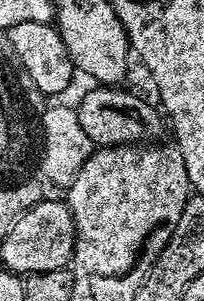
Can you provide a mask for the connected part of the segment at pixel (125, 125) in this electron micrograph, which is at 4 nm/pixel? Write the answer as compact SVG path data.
M92 86L77 103L77 120L90 142L99 146L137 145L155 141L164 130L161 111L118 86Z

